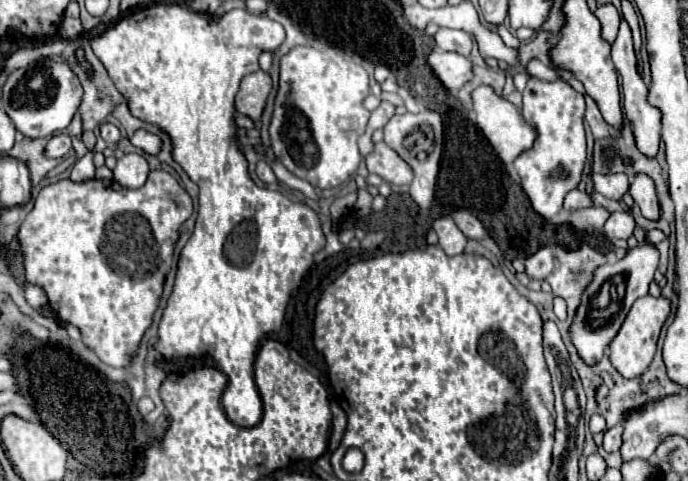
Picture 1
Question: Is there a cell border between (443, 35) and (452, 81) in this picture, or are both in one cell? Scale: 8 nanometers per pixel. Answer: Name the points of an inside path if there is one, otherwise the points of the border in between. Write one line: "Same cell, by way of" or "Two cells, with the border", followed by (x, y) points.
Two cells, with the border (434, 47), (440, 48), (442, 51), (459, 53), (464, 57), (469, 57)

